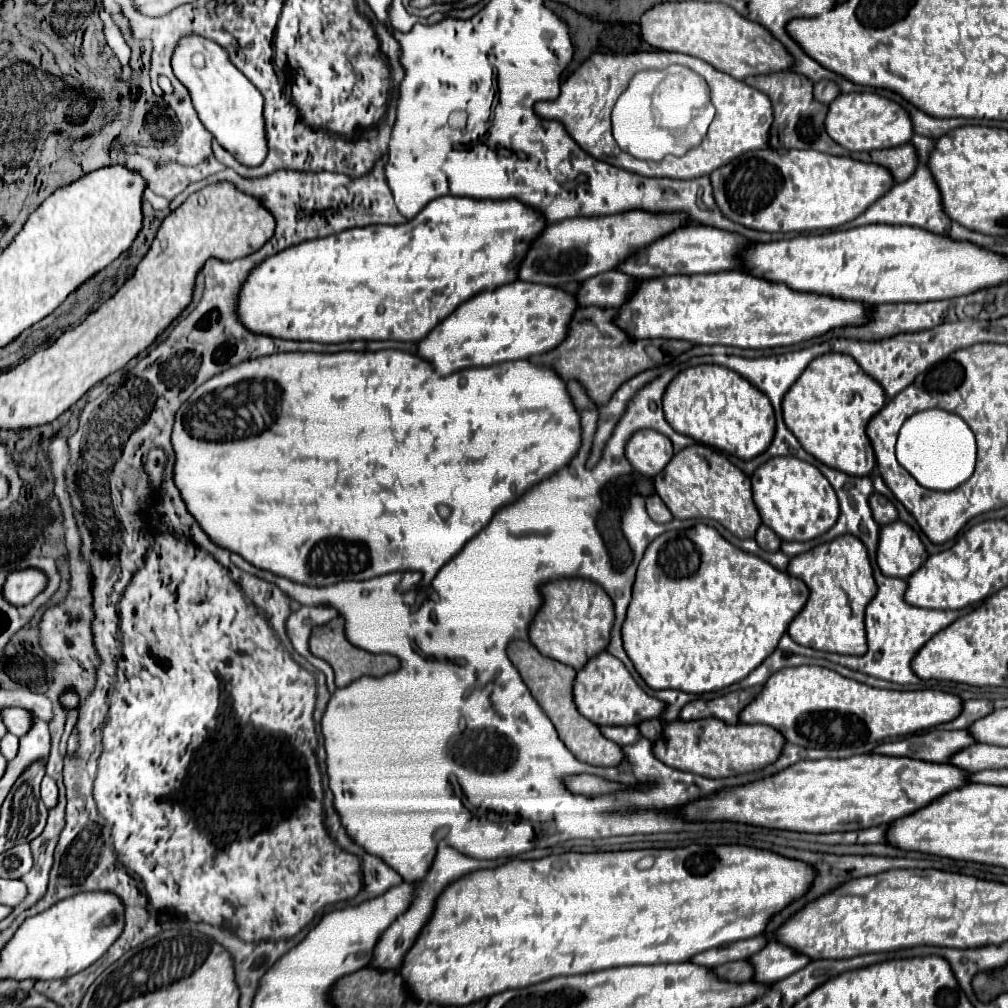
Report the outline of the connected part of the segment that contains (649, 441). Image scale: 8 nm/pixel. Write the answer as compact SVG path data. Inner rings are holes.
M643 429L629 439L625 455L637 473L645 477L655 477L667 467L675 453L673 443L665 435L651 429Z

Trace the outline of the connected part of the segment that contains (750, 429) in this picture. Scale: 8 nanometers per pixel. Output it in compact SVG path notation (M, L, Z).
M699 365L679 373L663 395L663 411L681 435L749 461L765 453L775 435L771 401L739 373L719 365Z

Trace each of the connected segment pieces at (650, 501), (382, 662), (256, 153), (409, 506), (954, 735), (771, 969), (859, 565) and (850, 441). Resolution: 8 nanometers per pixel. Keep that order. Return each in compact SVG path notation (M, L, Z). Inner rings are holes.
M649 495L645 501L647 501L647 513L649 513L649 517L655 523L669 523L669 521L673 521L671 511L667 509L667 505L661 501L659 495Z
M335 617L321 627L313 627L313 633L311 633L311 639L309 639L309 649L311 649L313 655L325 659L333 667L337 687L345 687L345 685L349 685L351 681L363 677L363 675L383 677L383 675L399 669L399 659L395 655L373 655L365 649L351 645L345 637L345 619L343 617ZM347 667L349 667L349 671L347 671Z
M183 37L173 55L173 73L191 91L195 111L205 129L217 143L229 151L241 165L259 167L267 157L267 137L263 119L263 95L229 61L227 51L211 39Z
M381 349L375 353L275 353L229 367L197 387L175 415L171 441L177 455L175 483L183 501L187 503L191 515L199 519L203 531L207 531L219 547L227 547L229 551L243 555L243 559L259 569L273 571L275 575L287 575L295 579L295 583L323 587L345 579L365 581L393 571L419 571L427 577L435 577L439 567L455 557L499 509L515 503L539 481L555 475L571 463L581 449L581 419L571 395L567 393L567 383L563 383L559 373L551 367L537 367L529 361L471 367L443 377L437 375L429 361L399 349ZM441 505L449 507L447 519L441 519Z
M933 729L923 735L913 735L907 739L893 741L893 743L883 743L875 749L875 753L947 763L955 753L959 753L975 743L977 743L975 737L967 729L963 729L963 731L937 731L937 729Z
M771 941L763 951L759 951L759 955L751 957L751 963L755 963L755 979L763 983L777 983L787 975L793 975L795 971L807 967L811 963L811 957L783 943Z
M843 535L831 543L817 545L815 549L791 559L787 571L807 583L811 595L803 611L789 625L789 635L795 643L829 653L863 655L867 653L865 633L865 607L877 595L867 547L853 535Z
M827 353L813 359L787 391L783 397L783 419L803 449L817 461L847 475L865 477L877 465L865 427L885 407L885 399L883 387L863 373L855 359L843 353Z

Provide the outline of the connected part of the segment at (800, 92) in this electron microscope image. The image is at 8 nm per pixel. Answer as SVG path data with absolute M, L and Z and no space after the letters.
M781 71L781 73L769 73L769 75L755 75L745 79L747 85L763 91L769 95L773 103L773 127L771 127L771 147L779 149L815 149L823 153L833 153L833 155L845 155L845 149L835 143L827 131L825 131L825 117L829 107L815 101L813 97L813 81L805 75L799 75L795 71Z

